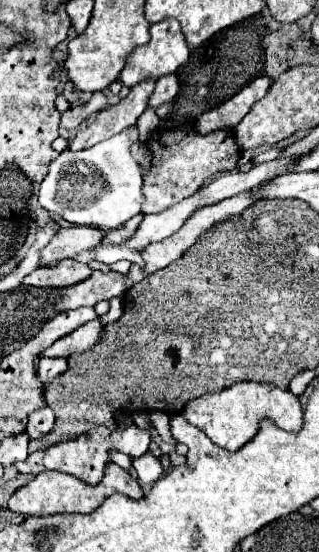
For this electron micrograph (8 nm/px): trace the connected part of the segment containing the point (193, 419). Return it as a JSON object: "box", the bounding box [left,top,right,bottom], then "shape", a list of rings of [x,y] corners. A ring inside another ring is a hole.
{"box":[181,382,303,452],"shape":[[[237,382],[229,388],[223,388],[221,392],[213,392],[213,394],[203,394],[201,398],[193,398],[185,404],[181,416],[197,426],[203,434],[207,434],[207,438],[229,450],[235,452],[239,450],[247,440],[251,440],[257,430],[259,430],[259,420],[263,416],[271,418],[279,428],[283,430],[299,430],[303,424],[303,410],[301,404],[297,400],[295,394],[291,394],[289,390],[279,390],[273,384],[267,382]]]}

